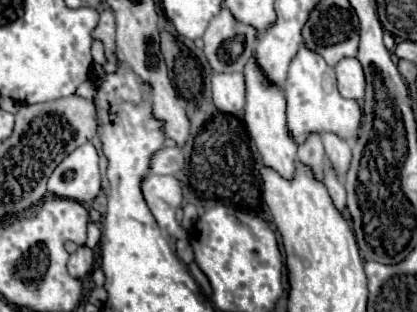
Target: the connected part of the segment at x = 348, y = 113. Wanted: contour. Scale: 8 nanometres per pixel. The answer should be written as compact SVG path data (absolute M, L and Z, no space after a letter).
M304 45L300 47L288 69L284 95L288 103L288 133L294 143L304 143L312 133L336 133L344 141L358 139L358 131L362 125L362 109L358 101L344 99L338 93L334 69L328 67L326 61L318 57L318 53L310 53L310 49L306 49Z

